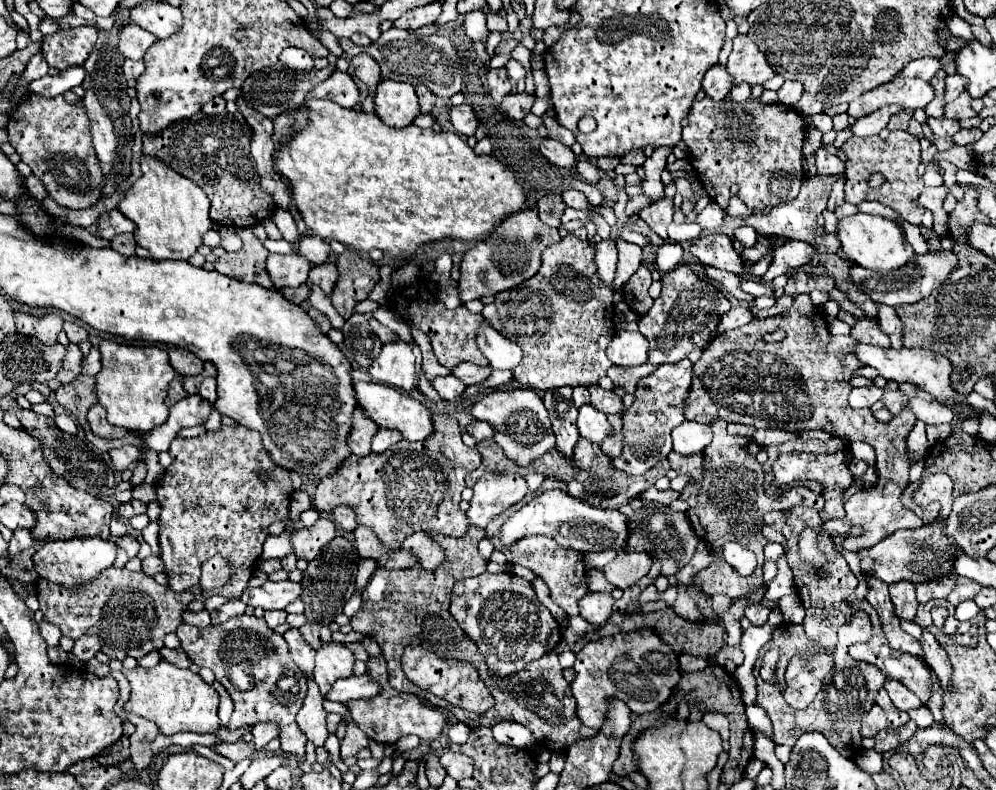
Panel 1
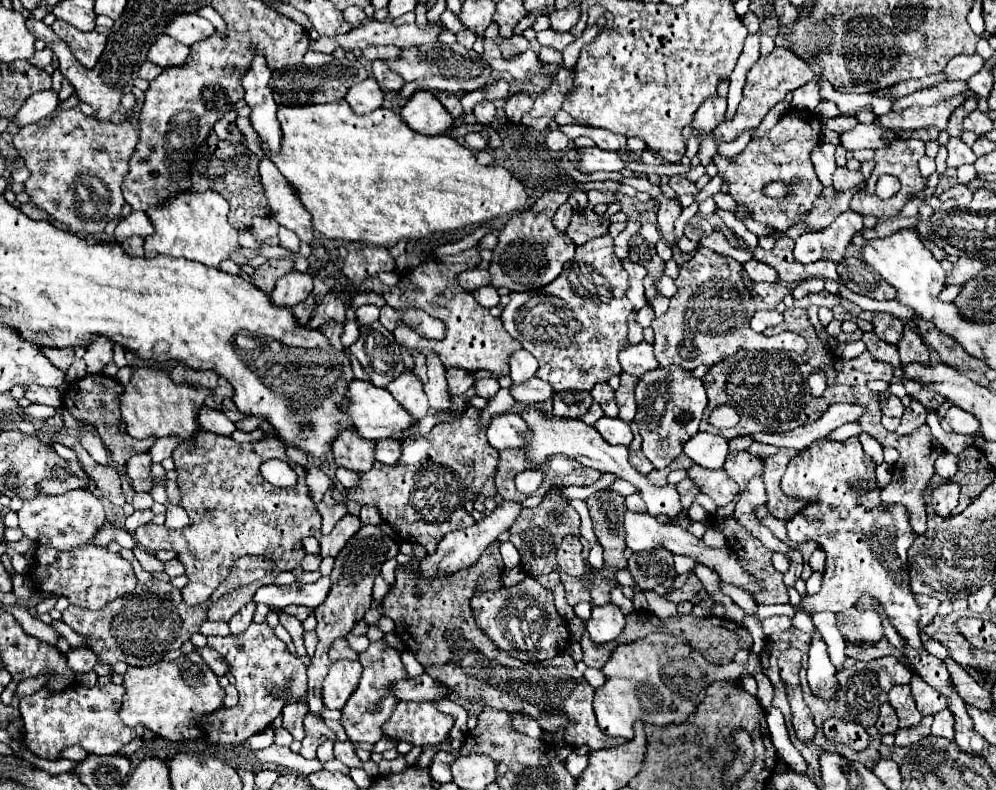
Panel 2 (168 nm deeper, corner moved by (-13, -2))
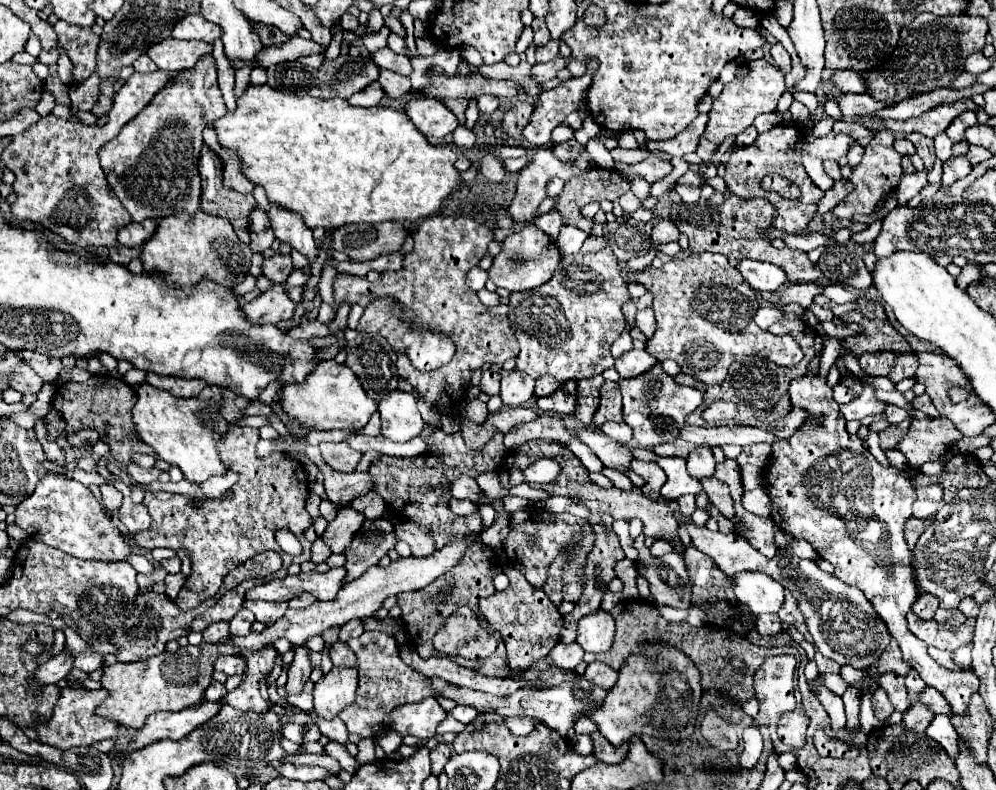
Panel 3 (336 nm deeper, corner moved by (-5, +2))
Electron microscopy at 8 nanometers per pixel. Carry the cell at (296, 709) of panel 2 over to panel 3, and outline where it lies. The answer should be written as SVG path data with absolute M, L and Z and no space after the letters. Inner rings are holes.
M296 646L294 648L294 660L288 668L288 682L286 690L288 694L298 694L302 692L306 680L310 678L312 664L310 664L310 650L306 646Z

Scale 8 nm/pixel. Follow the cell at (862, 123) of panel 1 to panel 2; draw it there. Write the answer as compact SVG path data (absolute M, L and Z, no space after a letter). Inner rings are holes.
M856 124L854 130L842 134L840 142L846 150L860 150L860 148L886 148L894 142L896 134L892 130L882 130L880 138L880 126L878 124Z

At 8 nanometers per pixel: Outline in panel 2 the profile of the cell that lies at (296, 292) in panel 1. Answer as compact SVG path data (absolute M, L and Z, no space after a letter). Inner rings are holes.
M310 294L304 302L296 304L296 306L292 308L292 312L294 312L294 316L296 316L296 320L298 320L300 324L306 324L306 322L310 320L314 308L316 308L316 300L314 300L314 294Z

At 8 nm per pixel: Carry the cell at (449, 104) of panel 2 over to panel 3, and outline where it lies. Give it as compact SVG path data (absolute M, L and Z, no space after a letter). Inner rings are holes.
M446 98L444 104L458 116L460 124L466 124L466 116L464 116L466 106L468 106L468 100L466 100L466 98Z

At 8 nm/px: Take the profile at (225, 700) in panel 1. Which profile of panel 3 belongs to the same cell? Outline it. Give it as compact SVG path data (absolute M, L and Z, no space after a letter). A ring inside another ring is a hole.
M212 680L212 682L210 682L210 686L208 686L208 688L206 688L206 692L204 692L204 698L206 698L206 700L210 700L210 702L216 702L216 700L224 698L224 694L226 694L224 684L222 684L222 682Z

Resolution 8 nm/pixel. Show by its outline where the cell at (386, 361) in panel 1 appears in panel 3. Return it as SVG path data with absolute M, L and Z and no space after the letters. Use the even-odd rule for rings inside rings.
M396 390L378 404L378 412L382 416L380 434L392 442L408 442L424 430L424 422L412 394Z

